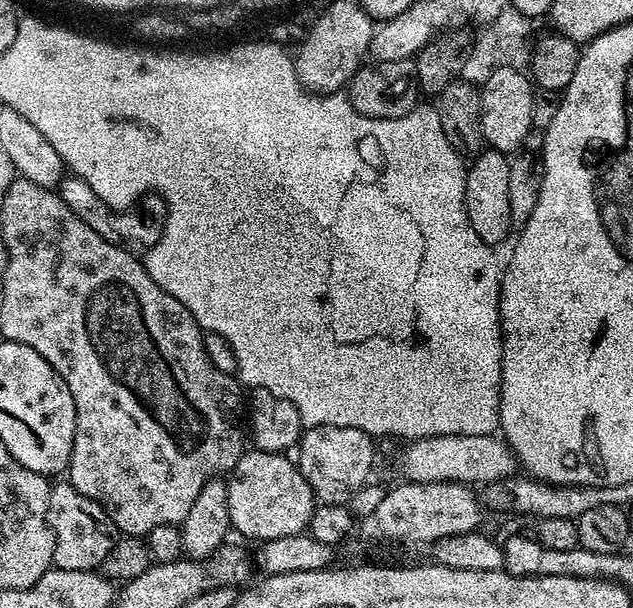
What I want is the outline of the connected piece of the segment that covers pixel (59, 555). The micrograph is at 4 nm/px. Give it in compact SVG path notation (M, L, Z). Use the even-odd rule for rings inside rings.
M60 480L48 491L47 519L50 531L54 535L53 566L66 571L99 570L101 568L99 565L108 556L113 556L118 530L99 503L82 495L82 491L75 489L71 481Z

